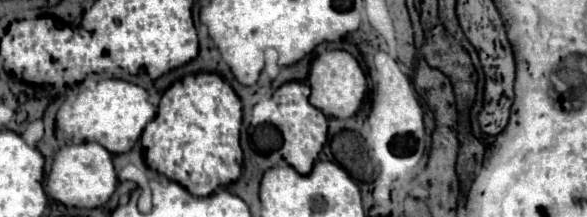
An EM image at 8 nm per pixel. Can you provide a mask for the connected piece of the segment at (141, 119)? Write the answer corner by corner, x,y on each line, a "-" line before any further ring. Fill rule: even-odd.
106,79
98,83
94,91
84,89
78,93
74,101
66,101
56,115
56,127
64,133
64,137
72,139
74,143
80,141
98,141
106,147
112,155
126,153
134,147
140,139
144,127
156,117
156,107
148,103
148,93
122,79
-
86,113
92,113
92,125
84,125

